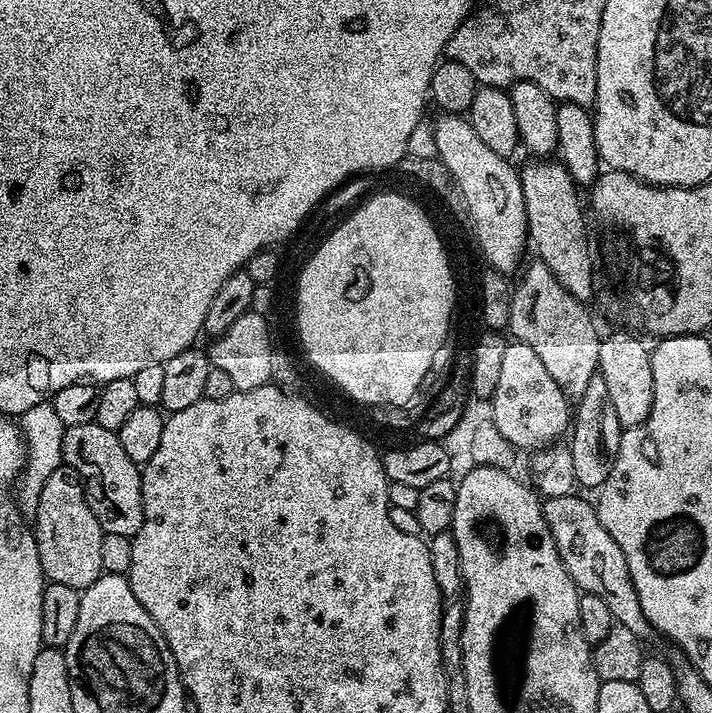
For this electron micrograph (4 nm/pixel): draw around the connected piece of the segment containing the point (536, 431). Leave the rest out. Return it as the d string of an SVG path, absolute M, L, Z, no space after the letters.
M509 342L506 346L506 354L502 354L502 371L498 373L498 386L491 396L493 404L492 422L496 424L498 430L502 432L502 437L513 444L517 450L523 448L532 448L531 450L540 450L553 442L559 441L560 435L569 431L570 425L574 419L574 408L568 399L568 395L550 378L546 365L530 350L530 346L519 342Z

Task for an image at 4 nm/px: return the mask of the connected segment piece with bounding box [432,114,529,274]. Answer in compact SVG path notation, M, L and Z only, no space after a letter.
M440 114L437 117L432 125L436 155L446 166L446 170L452 176L452 181L458 186L458 190L466 202L467 219L472 220L472 226L470 222L471 235L480 243L480 252L488 259L487 267L491 271L505 274L511 274L514 271L513 273L515 273L521 267L520 259L524 256L524 244L526 246L529 243L526 206L524 205L519 171L515 167L512 169L505 157L494 154L494 150L490 150L490 146L486 146L486 142L482 142L482 138L478 138L478 134L474 134L474 126L463 115Z

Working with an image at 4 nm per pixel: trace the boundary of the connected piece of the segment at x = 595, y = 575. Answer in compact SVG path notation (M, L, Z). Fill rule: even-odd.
M573 493L549 498L543 505L544 517L556 549L577 589L602 598L610 607L613 619L619 627L630 630L642 642L648 641L651 635L655 635L655 628L644 617L641 600L634 590L634 582L630 578L629 567L626 566L625 555L602 526L595 505Z

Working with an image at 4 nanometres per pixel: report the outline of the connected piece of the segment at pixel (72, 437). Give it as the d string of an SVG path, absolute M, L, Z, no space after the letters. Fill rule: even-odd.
M94 422L86 426L65 428L63 463L80 475L84 486L84 496L88 499L88 505L94 518L100 523L101 532L134 538L138 534L138 530L142 530L144 521L144 499L140 489L142 472L137 464L127 456L126 450L122 450L122 442L117 433L102 430L102 426L98 426Z

